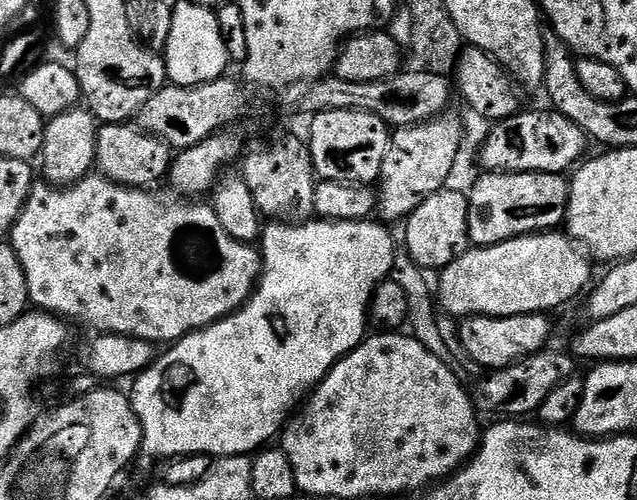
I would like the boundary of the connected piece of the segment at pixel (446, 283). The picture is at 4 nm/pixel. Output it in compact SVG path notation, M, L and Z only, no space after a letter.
M562 231L527 233L525 237L513 237L499 245L467 248L465 253L441 270L442 277L436 281L436 301L444 314L451 313L457 319L467 317L515 317L529 313L549 314L578 297L591 284L591 258L580 248L573 237Z

